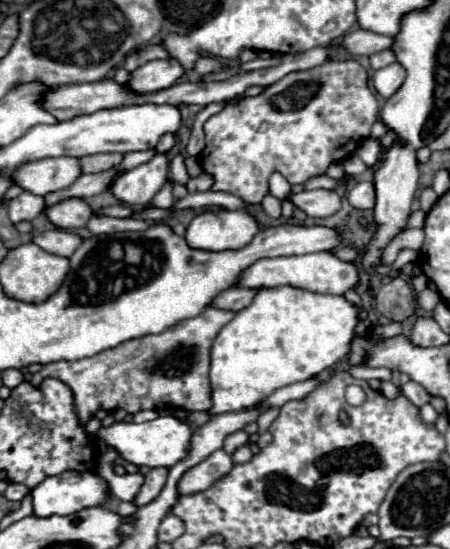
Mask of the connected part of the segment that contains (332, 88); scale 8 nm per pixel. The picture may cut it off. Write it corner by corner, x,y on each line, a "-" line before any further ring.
327,60
325,64
321,66
315,66
311,70
301,70
301,72
293,72
293,74
287,74
285,78
281,78
279,82
267,86
259,96
253,96
253,98
239,98
237,104
229,104
225,106
221,112
213,114
207,122
205,122
205,150
203,154
199,156
201,160
201,166
205,172
209,172
213,178
215,178
215,184
213,184
213,190
223,190
223,192
229,192
229,194
235,194
239,196
243,202
247,204
259,204
263,200
263,196
269,192
269,186
267,186
267,180
273,172
279,172
283,174
283,178
289,182
289,184
305,184
309,178
313,176
319,176
319,174
325,174
329,164
331,162
337,162
337,160
343,160
347,158
349,154
353,154
359,146
359,142
363,142
365,138
369,138
371,134
371,126
377,122
379,118
379,104
377,104
377,98
375,94
369,90
367,86
367,70
355,62
355,60

